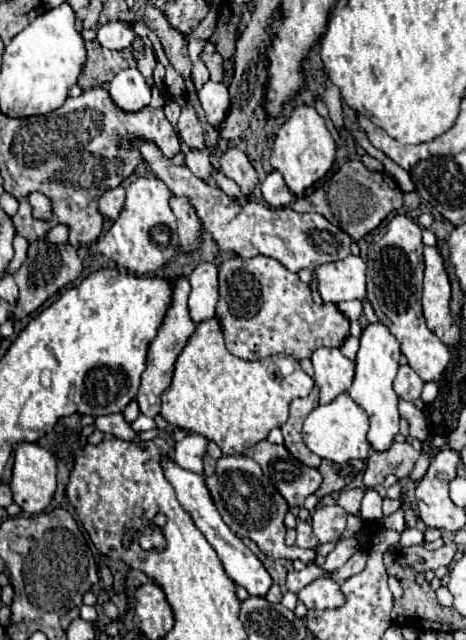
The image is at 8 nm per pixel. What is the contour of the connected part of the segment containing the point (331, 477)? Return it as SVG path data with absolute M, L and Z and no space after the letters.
M322 460L322 464L320 464L318 470L320 470L322 478L324 478L322 484L320 484L320 490L316 490L316 496L318 496L318 498L346 488L346 484L348 484L346 478L342 478L342 476L336 472L336 468L334 468L334 464L332 464L330 460Z

